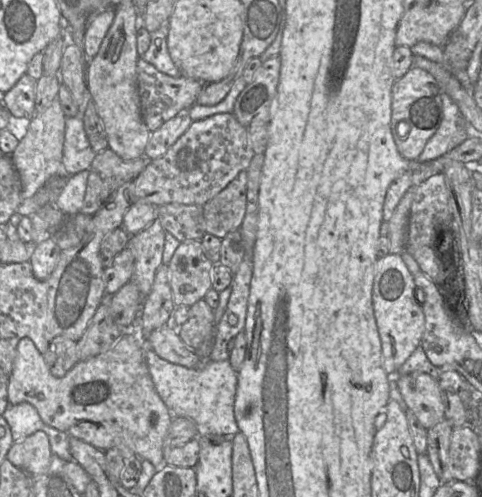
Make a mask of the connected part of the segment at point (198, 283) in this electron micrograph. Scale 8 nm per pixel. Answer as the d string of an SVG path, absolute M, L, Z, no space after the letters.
M200 241L181 242L167 264L175 307L190 307L212 289L214 264L205 256Z

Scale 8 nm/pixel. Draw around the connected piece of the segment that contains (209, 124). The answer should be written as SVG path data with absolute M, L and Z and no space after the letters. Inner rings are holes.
M219 113L202 120L193 121L187 131L167 150L160 158L149 160L144 170L129 184L128 199L130 203L146 203L152 206L160 206L170 203L203 206L220 191L222 191L241 171L246 171L255 156L255 152L248 139L247 127L242 126L233 113Z

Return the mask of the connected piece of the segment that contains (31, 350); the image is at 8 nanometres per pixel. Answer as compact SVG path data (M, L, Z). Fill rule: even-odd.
M134 322L131 328L127 328L122 331L122 336L120 339L106 352L101 353L97 356L89 358L84 361L77 362L73 368L63 377L55 377L47 367L43 355L38 351L35 344L29 338L22 338L16 348L16 357L13 363L13 369L9 375L8 380L8 401L9 405L15 405L23 402L27 402L34 406L39 413L39 416L45 424L51 426L59 431L67 433L70 437L78 438L92 446L105 452L111 448L118 446L125 446L129 448L138 458L141 460L147 460L152 464L159 465L160 467L165 467L163 459L163 449L164 449L164 438L171 424L171 420L174 416L171 415L162 399L155 390L153 381L151 379L148 366L145 361L144 352L147 347L147 341L145 339L145 334L141 331L140 327L137 327L136 322Z

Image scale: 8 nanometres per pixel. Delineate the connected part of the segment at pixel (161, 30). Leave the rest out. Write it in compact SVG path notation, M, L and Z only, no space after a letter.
M169 20L164 21L156 31L150 32L149 48L141 58L160 72L172 77L179 77L181 73L173 63L167 48L168 32Z

